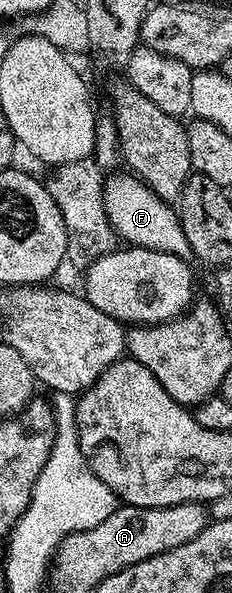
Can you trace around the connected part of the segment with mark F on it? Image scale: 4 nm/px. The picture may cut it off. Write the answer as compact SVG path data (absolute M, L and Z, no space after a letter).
M119 175L108 177L103 186L104 210L118 239L128 245L190 259L193 250L187 244L180 215L176 209L170 203L163 201L161 197L155 196L149 186L136 175Z

